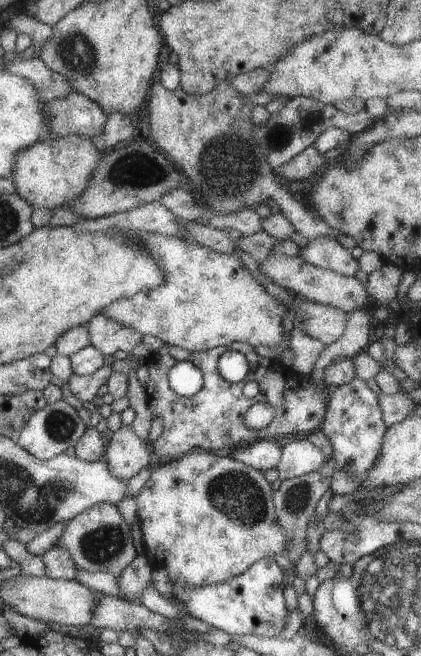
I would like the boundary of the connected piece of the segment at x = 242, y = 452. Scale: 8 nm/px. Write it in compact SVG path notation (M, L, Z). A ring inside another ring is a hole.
M261 440L253 444L236 446L225 455L256 470L265 471L280 464L281 448L282 446L276 442Z

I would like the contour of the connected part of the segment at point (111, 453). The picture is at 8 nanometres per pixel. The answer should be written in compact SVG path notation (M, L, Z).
M122 425L110 438L104 460L112 476L129 481L140 470L148 467L151 451L151 444L142 440L131 425Z

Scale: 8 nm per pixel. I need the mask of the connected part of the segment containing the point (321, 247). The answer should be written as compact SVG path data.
M328 235L319 236L310 239L310 242L306 242L304 248L299 248L299 256L308 262L308 264L318 266L323 269L330 269L332 272L337 272L342 276L356 276L359 269L359 262L352 256L351 250L344 248L336 237L331 237Z

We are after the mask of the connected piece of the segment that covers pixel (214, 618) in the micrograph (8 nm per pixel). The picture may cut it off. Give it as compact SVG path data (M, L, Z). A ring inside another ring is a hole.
M266 557L254 562L246 572L220 584L188 586L188 588L180 588L178 584L172 584L172 596L175 600L172 605L176 608L182 606L190 616L216 629L222 629L229 635L254 634L254 636L272 638L284 630L288 619L284 588L284 570L273 557Z

